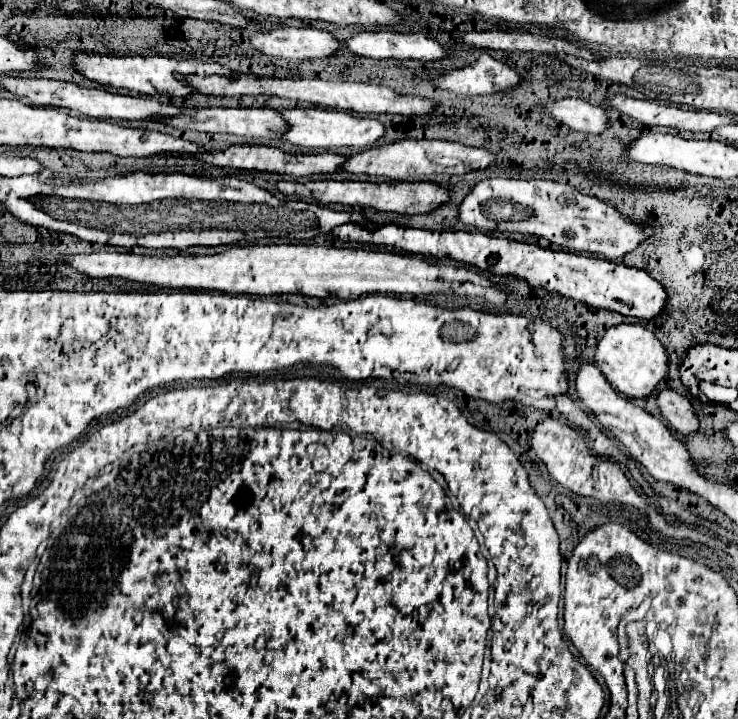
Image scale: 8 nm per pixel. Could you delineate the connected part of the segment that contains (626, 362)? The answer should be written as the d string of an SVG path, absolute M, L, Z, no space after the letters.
M642 325L610 327L596 343L594 363L604 373L608 383L628 399L648 397L668 373L668 357L664 345Z

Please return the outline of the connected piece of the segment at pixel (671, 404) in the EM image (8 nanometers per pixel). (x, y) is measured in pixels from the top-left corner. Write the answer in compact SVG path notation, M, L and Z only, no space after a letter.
M662 389L658 393L658 409L662 413L662 417L666 419L666 423L676 429L682 435L690 435L698 429L698 419L696 413L692 409L692 403L688 401L688 397L672 391L672 389Z

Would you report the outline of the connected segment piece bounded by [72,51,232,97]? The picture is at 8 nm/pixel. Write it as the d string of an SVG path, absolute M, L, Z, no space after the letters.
M78 51L72 55L72 63L76 67L78 73L82 73L84 77L88 77L90 81L96 81L100 85L110 85L110 87L118 87L118 89L130 89L136 93L144 93L144 95L158 95L158 93L166 93L166 95L174 95L174 97L184 97L194 93L194 89L190 89L186 83L176 79L176 73L182 75L210 75L210 73L220 73L220 75L230 75L232 71L226 67L220 67L218 63L202 63L196 59L172 59L172 57L162 57L162 55L154 55L154 57L118 57L118 55L100 55L100 53L86 53L86 51Z

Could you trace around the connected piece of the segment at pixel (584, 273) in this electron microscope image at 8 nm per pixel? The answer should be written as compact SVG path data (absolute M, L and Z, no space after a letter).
M344 223L342 227L332 229L332 237L340 241L350 241L350 243L386 245L398 251L424 255L424 257L436 257L436 259L452 257L454 261L468 263L492 275L518 277L526 281L532 289L558 293L562 297L570 297L574 301L586 303L588 307L610 309L610 311L640 317L640 319L656 317L664 309L664 303L666 303L664 287L642 269L618 265L608 259L576 255L568 251L550 251L538 245L490 237L478 231L428 231L428 229L408 229L408 227L398 227L398 225L380 225L370 231L360 223Z

